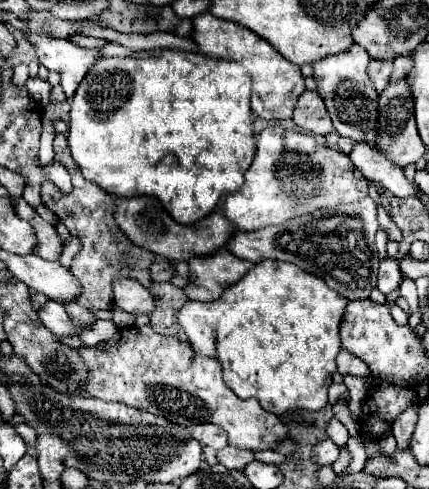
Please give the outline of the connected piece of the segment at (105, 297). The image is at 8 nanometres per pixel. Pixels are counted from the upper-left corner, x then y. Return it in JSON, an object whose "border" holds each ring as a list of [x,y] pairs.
{"border":[[[55,133],[53,151],[55,151],[53,161],[63,163],[63,167],[69,171],[71,181],[73,181],[73,191],[63,195],[51,181],[44,181],[41,184],[41,199],[43,205],[49,211],[53,211],[57,215],[57,219],[71,231],[71,235],[75,235],[81,241],[81,249],[73,257],[73,267],[71,267],[71,273],[77,277],[77,281],[83,287],[77,303],[87,307],[87,309],[89,307],[109,309],[109,305],[113,301],[111,281],[115,277],[133,277],[141,285],[149,287],[149,283],[151,283],[149,265],[155,261],[155,255],[147,249],[141,249],[141,247],[133,245],[131,241],[127,245],[127,237],[123,235],[123,231],[117,227],[117,223],[113,219],[113,199],[111,199],[111,195],[105,193],[97,183],[89,183],[83,177],[79,165],[73,161],[73,157],[69,153],[67,137],[63,133]]]}

